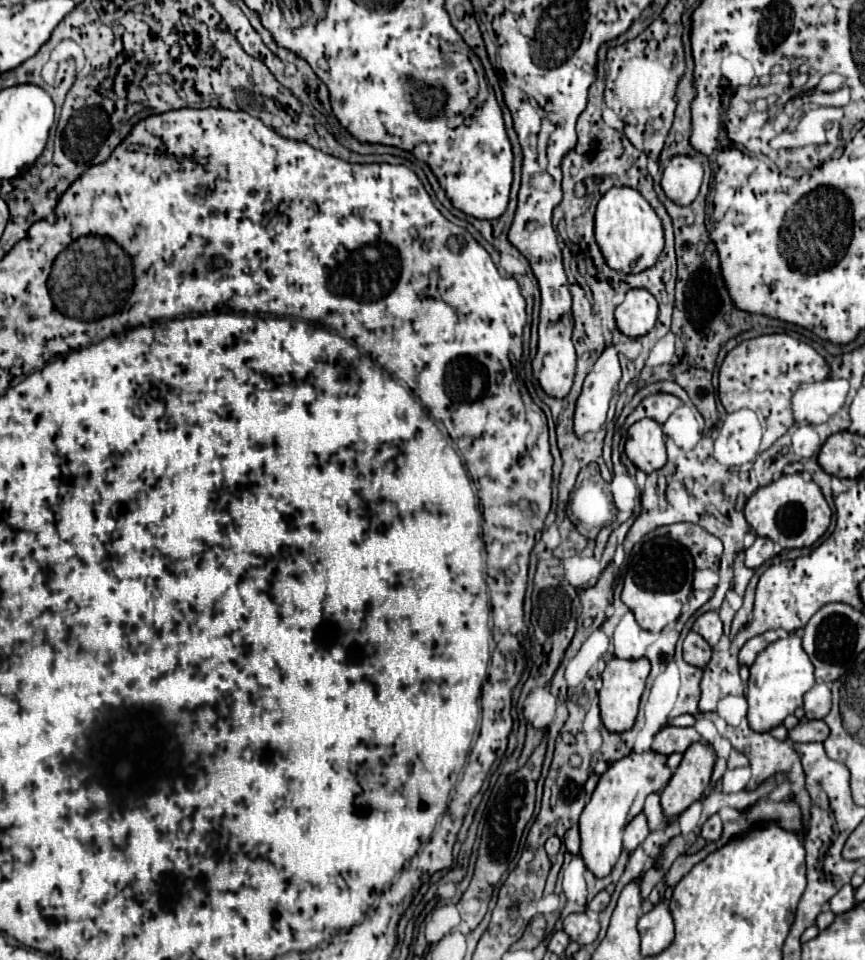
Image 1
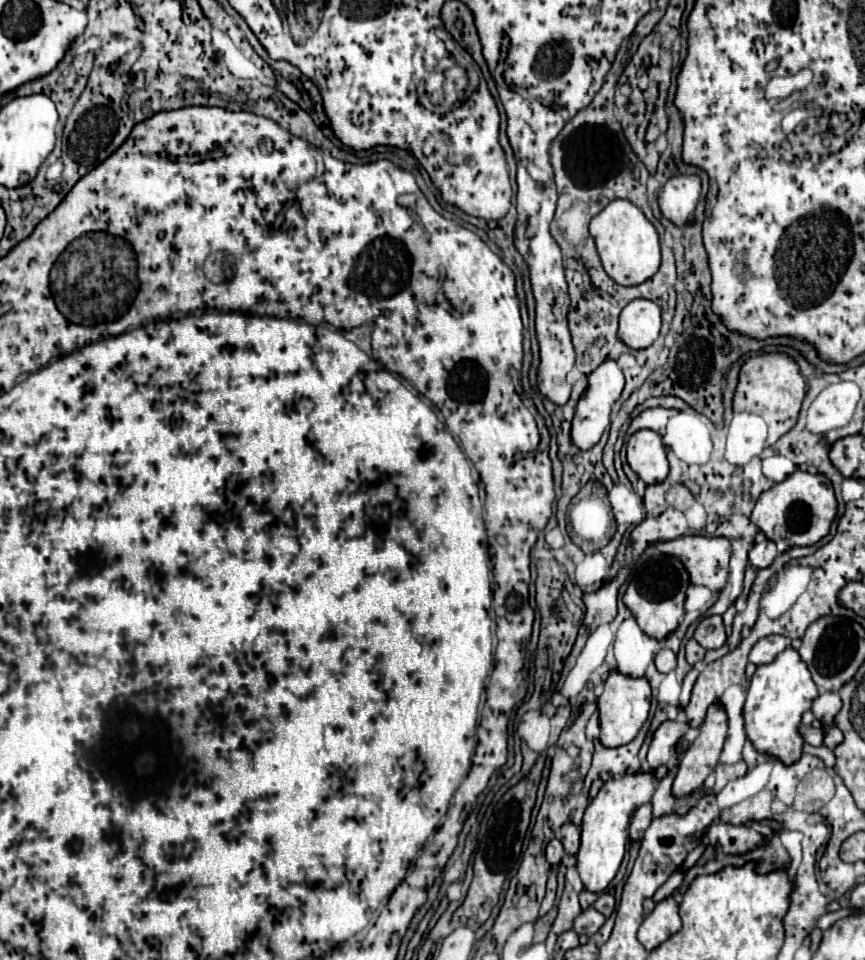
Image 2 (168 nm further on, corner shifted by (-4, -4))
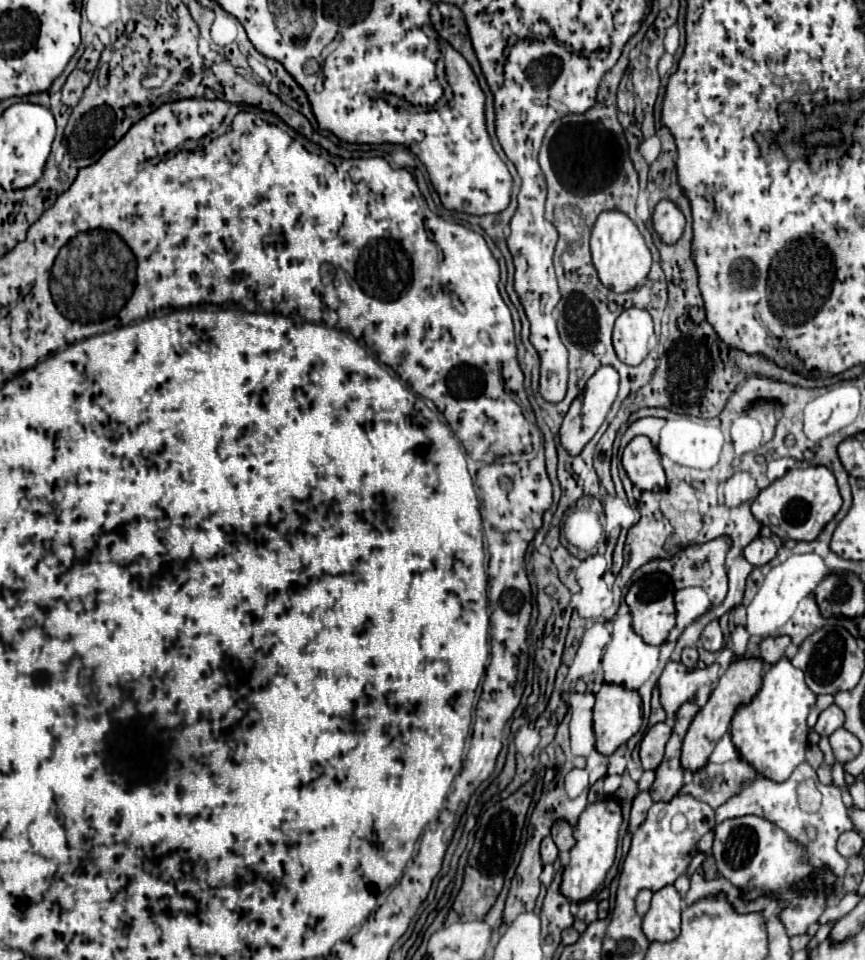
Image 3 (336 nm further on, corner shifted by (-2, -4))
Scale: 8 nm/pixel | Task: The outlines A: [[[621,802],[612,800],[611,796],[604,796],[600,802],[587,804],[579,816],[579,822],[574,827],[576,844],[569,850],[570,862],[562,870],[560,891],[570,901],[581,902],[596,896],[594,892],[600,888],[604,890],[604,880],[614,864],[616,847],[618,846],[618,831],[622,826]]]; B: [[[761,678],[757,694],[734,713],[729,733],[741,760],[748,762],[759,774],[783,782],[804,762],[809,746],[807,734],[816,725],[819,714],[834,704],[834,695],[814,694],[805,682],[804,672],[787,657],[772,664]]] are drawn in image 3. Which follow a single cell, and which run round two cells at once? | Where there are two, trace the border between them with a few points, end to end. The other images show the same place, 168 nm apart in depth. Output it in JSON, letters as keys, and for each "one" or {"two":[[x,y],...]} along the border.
{"A":"one","B":{"two":[[817,695],[814,704],[805,718],[805,722],[811,728]]}}

